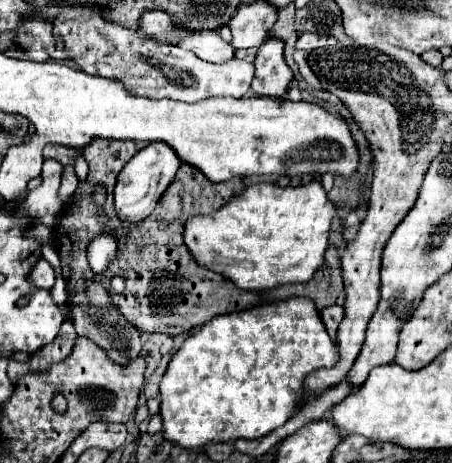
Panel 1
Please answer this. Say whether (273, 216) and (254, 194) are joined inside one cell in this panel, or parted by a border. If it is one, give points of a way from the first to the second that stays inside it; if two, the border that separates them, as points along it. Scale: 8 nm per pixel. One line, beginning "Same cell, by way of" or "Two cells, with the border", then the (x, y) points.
Same cell, by way of (271, 204), (263, 201)

